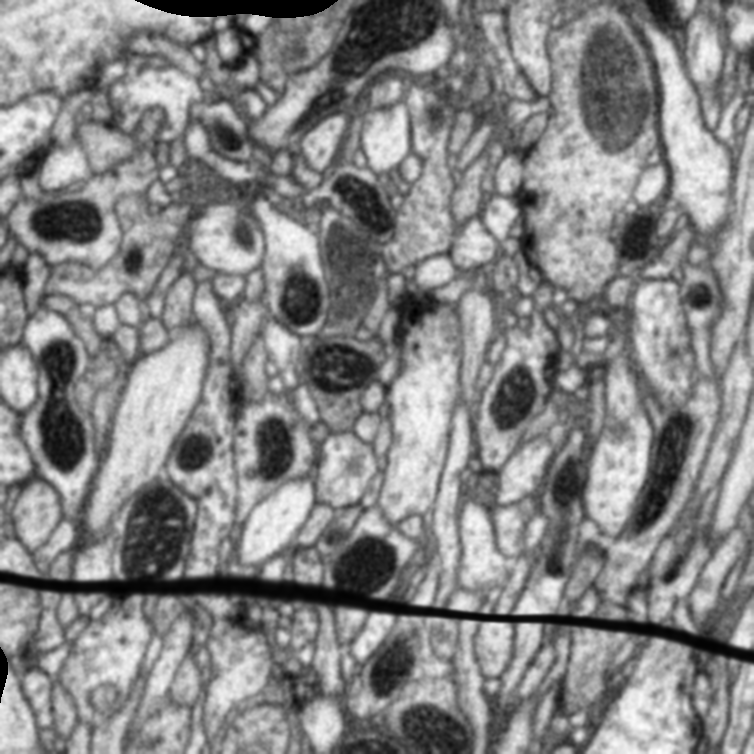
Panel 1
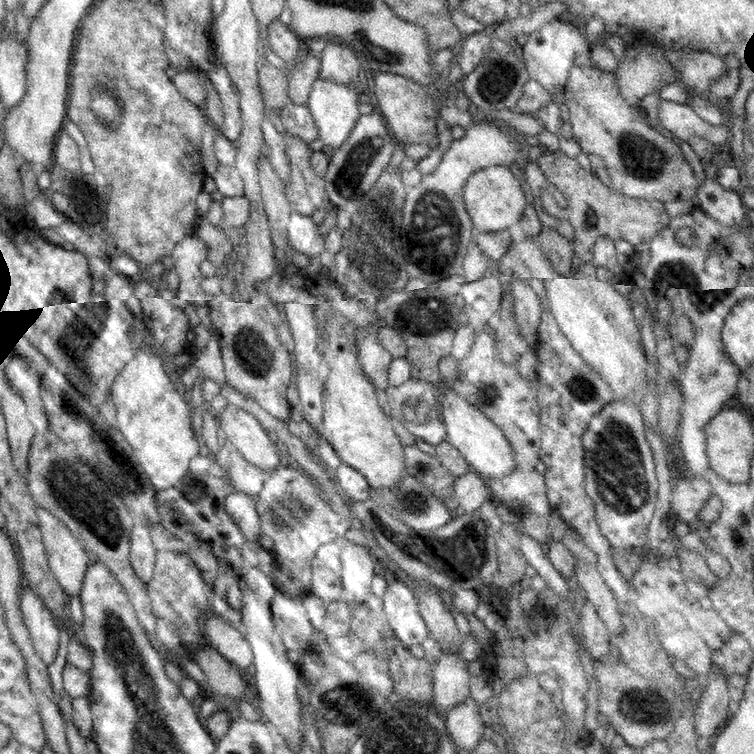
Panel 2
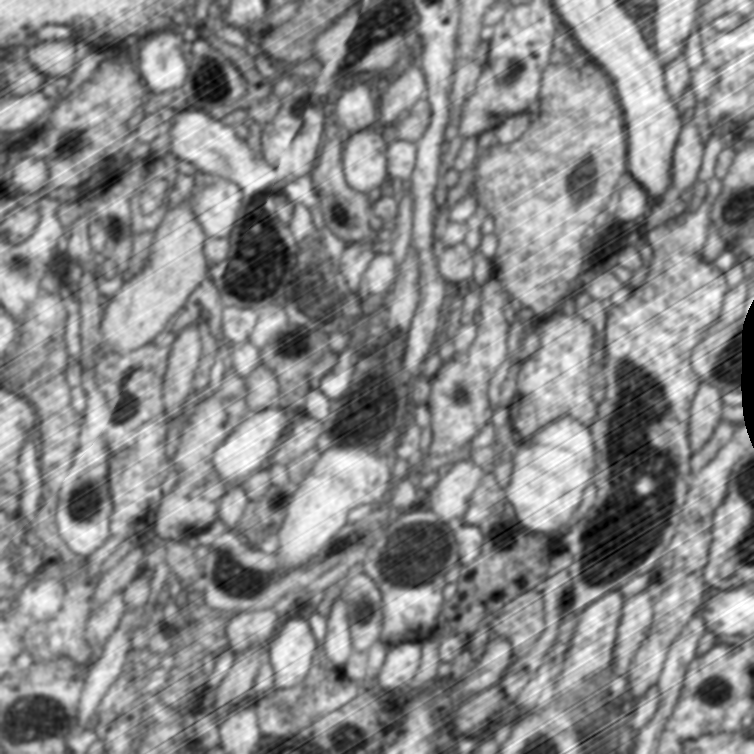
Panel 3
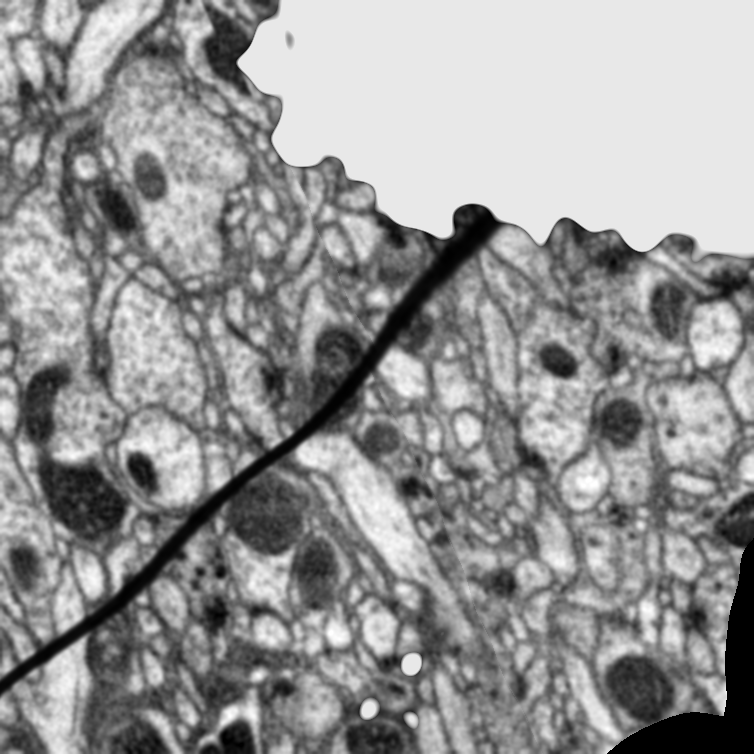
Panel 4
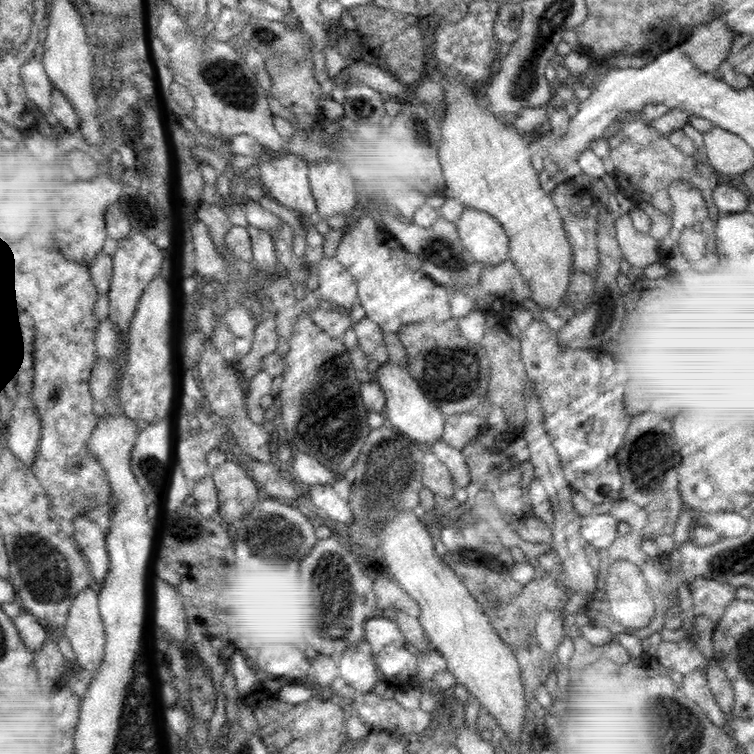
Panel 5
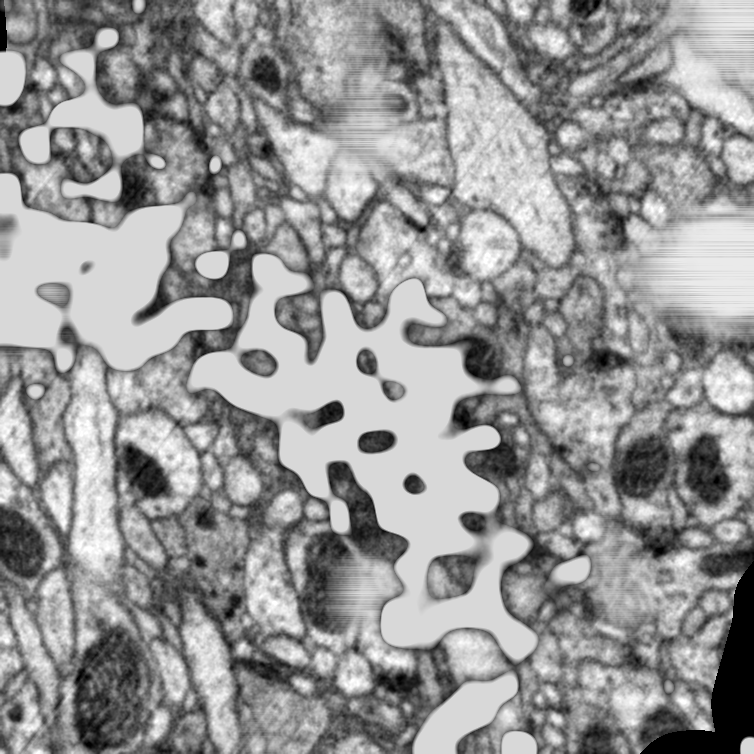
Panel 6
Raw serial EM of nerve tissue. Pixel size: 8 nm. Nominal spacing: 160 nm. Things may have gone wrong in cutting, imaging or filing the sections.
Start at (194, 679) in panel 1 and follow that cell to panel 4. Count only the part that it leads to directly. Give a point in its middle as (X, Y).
(555, 542)

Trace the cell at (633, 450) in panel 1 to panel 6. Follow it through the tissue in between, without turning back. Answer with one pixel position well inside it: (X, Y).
(164, 469)

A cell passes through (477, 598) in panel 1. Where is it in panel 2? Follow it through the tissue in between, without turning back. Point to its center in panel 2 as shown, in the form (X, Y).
(326, 582)

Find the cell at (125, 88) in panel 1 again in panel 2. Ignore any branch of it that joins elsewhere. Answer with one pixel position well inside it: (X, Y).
(549, 53)

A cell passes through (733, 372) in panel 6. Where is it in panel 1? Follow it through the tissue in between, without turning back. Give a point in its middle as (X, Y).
(16, 375)

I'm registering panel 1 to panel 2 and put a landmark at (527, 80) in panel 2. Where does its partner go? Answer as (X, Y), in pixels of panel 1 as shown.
(193, 132)

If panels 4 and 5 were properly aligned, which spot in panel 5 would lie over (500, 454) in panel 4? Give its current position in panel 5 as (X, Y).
(527, 499)

